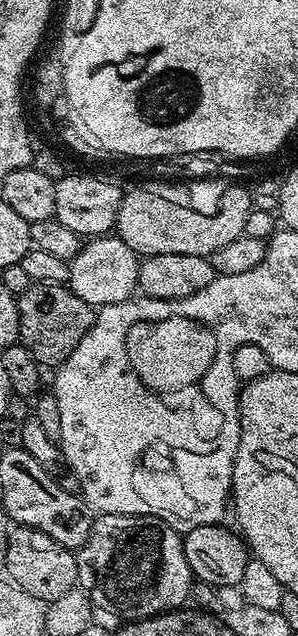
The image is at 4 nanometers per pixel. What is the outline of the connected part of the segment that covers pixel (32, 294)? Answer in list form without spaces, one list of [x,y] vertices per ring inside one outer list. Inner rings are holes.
[[[33,282],[26,292],[18,295],[19,345],[26,347],[42,368],[62,365],[66,356],[78,348],[82,336],[90,332],[95,319],[96,310],[66,284]]]

